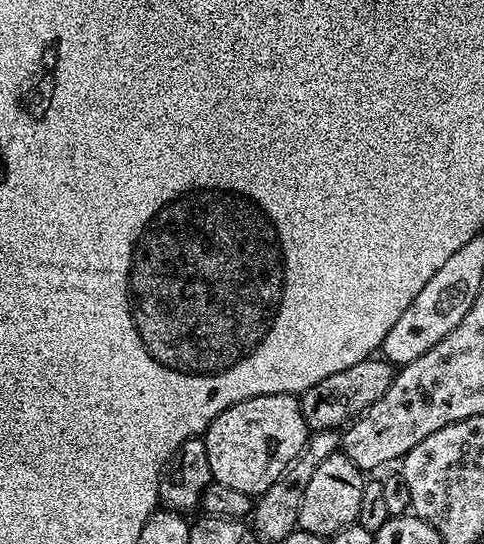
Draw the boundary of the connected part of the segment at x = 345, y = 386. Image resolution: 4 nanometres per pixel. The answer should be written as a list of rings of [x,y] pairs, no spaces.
[[[367,359],[344,371],[336,371],[336,375],[328,375],[328,379],[320,379],[316,387],[308,387],[308,391],[300,394],[302,414],[311,431],[319,429],[338,431],[349,426],[352,419],[361,417],[363,411],[372,407],[372,403],[376,403],[376,399],[380,399],[380,395],[388,391],[396,372],[395,366],[385,359],[374,360]]]

